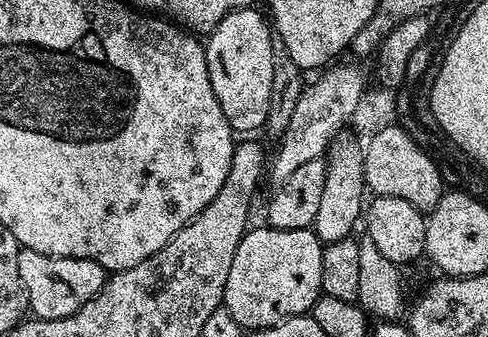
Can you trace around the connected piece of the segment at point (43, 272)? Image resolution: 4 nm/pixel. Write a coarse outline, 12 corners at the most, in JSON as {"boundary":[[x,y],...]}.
{"boundary":[[19,250],[30,312],[73,315],[109,276],[88,257]]}

